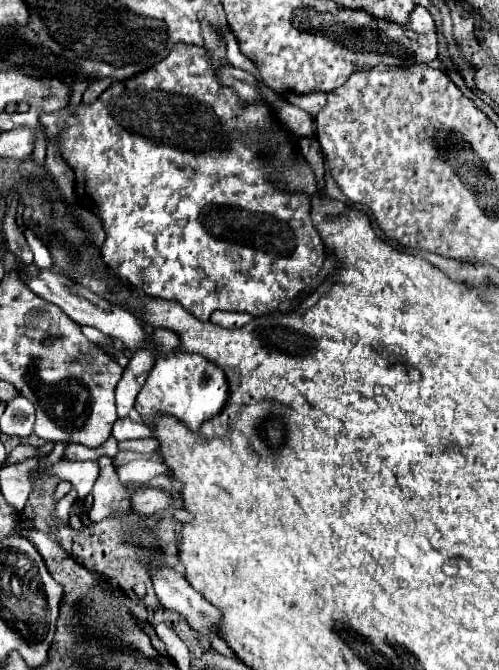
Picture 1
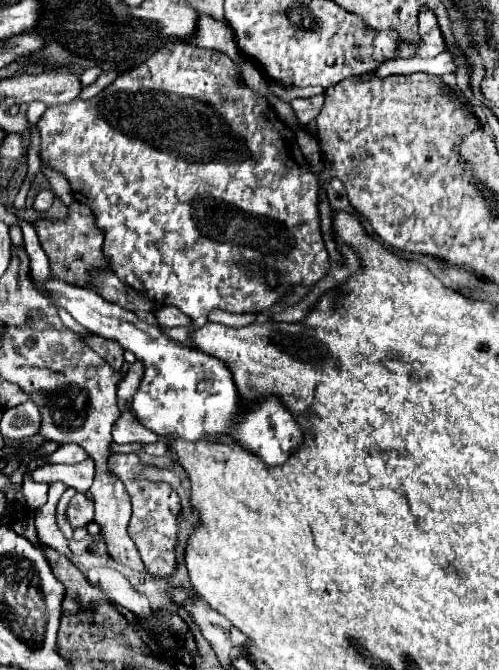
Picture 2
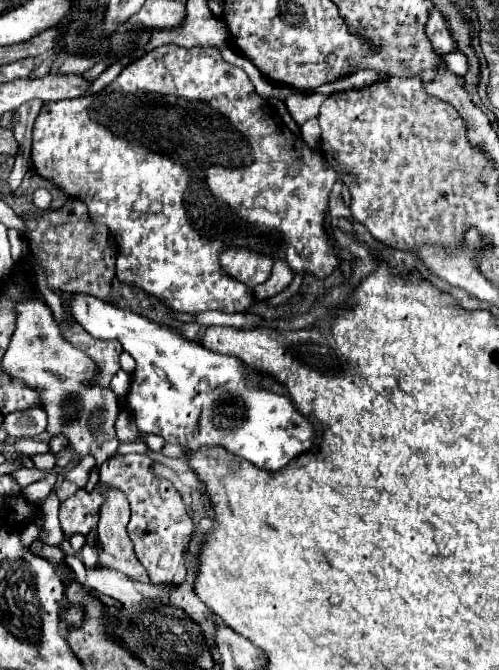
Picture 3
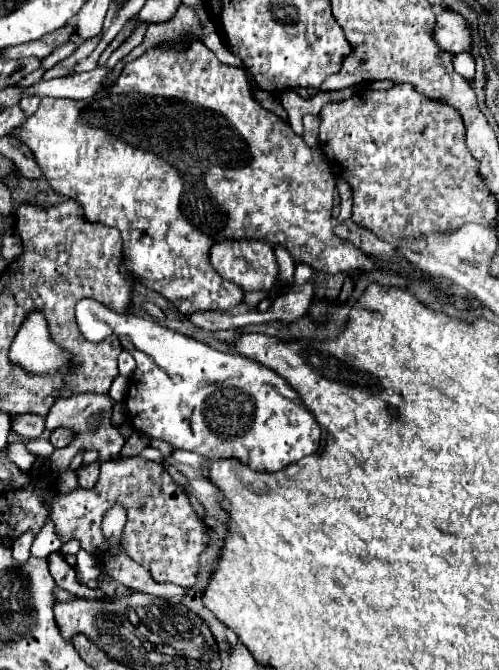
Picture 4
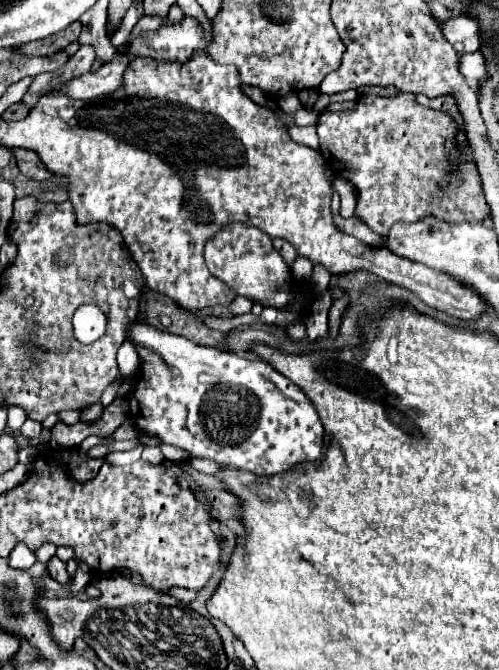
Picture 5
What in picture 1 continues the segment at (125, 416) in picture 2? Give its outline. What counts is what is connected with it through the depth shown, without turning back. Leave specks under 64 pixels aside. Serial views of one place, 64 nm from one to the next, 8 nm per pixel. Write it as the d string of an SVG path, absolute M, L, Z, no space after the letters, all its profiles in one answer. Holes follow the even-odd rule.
M126 416L126 418L116 420L112 436L118 442L122 442L122 440L138 440L138 438L152 438L152 430L148 426L144 426L144 422L138 422L138 420Z

